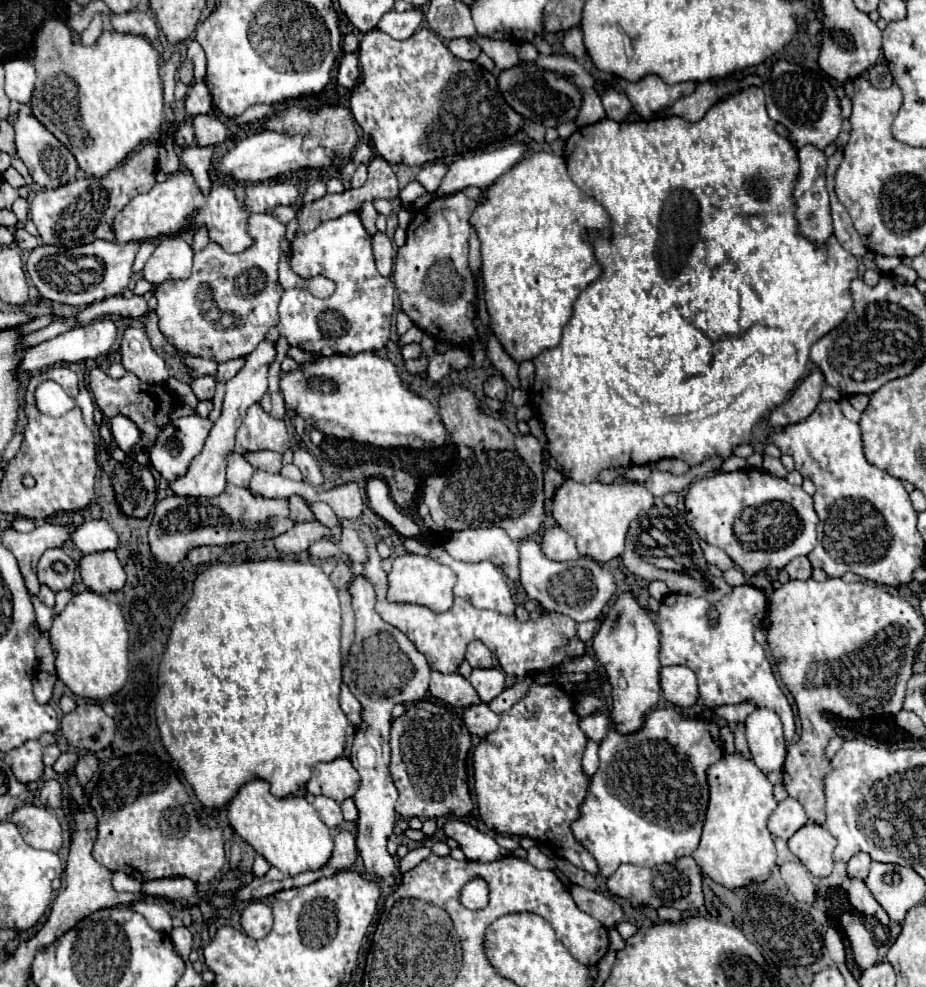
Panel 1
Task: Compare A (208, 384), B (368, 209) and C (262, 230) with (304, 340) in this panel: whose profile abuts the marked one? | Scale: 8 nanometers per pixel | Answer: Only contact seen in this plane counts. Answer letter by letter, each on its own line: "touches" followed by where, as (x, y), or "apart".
A: apart
B: touches (363, 225)
C: touches (278, 308)

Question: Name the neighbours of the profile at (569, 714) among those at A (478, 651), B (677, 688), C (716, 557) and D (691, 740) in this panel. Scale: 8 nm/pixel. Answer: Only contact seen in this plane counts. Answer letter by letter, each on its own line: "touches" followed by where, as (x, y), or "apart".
A: apart
B: apart
C: apart
D: touches (575, 836)

